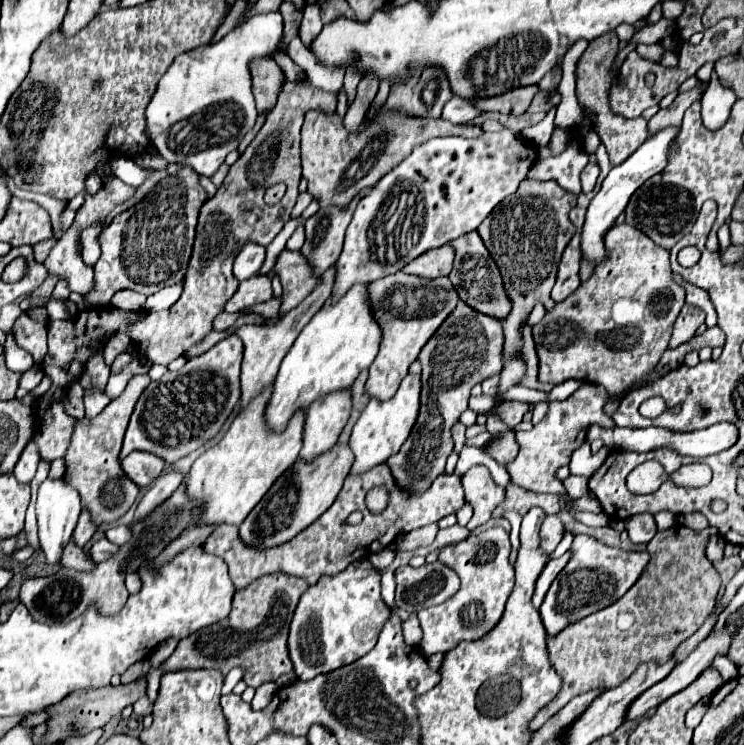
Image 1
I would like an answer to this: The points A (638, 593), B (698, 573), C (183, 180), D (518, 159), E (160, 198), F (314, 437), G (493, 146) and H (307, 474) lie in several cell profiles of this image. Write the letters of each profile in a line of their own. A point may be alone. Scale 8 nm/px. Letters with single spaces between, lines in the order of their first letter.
A B
C E
D G
F
H

